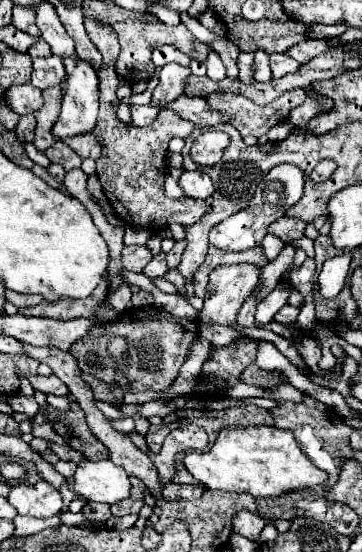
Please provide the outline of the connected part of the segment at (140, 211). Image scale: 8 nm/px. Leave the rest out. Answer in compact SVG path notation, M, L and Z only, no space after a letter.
M85 18L85 30L93 40L95 48L103 56L103 66L101 70L97 70L99 120L97 120L97 126L93 128L93 134L97 136L103 148L103 154L97 160L97 178L105 190L109 204L127 226L167 230L171 224L181 224L181 226L195 224L205 214L205 202L193 200L193 198L173 200L173 198L167 198L163 192L163 182L167 174L167 144L175 136L189 136L195 130L195 124L181 120L181 116L165 108L159 112L159 118L155 120L155 124L149 124L145 128L123 124L117 118L117 106L119 106L119 98L117 98L119 78L115 74L115 62L119 56L117 34L113 32L111 26L101 26L95 18Z

